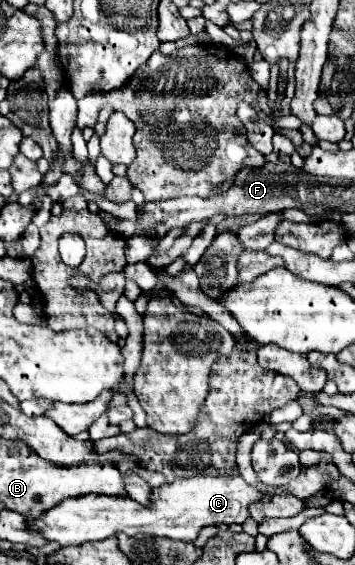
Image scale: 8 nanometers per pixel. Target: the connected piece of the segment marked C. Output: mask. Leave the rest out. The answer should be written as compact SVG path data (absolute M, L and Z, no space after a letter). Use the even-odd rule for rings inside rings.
M195 475L187 479L175 479L173 483L163 483L161 487L153 487L149 493L149 505L139 505L137 501L131 501L127 497L103 497L103 495L91 495L91 497L77 497L77 499L67 499L49 509L43 517L31 521L31 529L39 529L43 537L49 541L55 541L63 547L67 545L83 545L87 541L101 541L107 537L113 537L115 533L125 533L129 537L135 535L149 535L149 537L169 537L169 539L179 539L179 541L195 541L199 531L209 525L233 525L239 523L243 525L251 515L249 515L249 505L259 503L261 499L271 499L275 497L275 487L265 487L259 489L255 485L249 485L241 475L235 477L207 477L207 475Z

